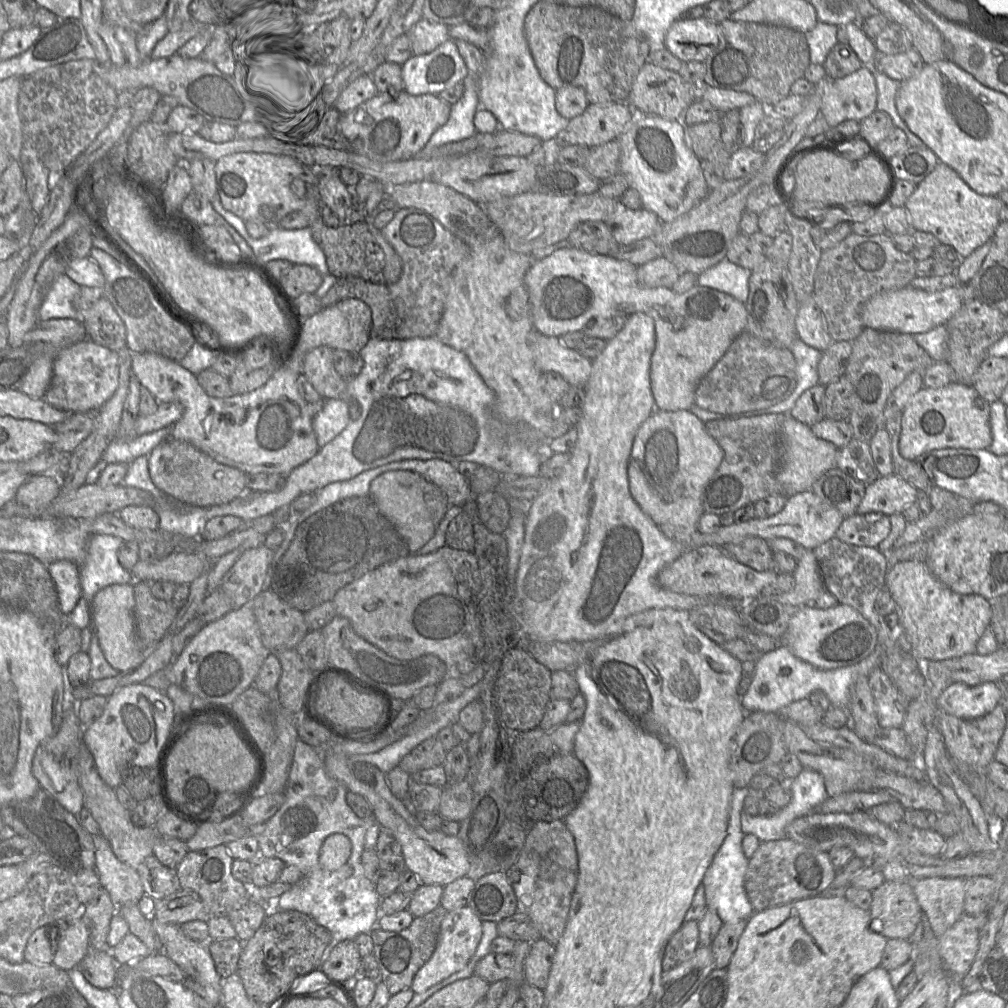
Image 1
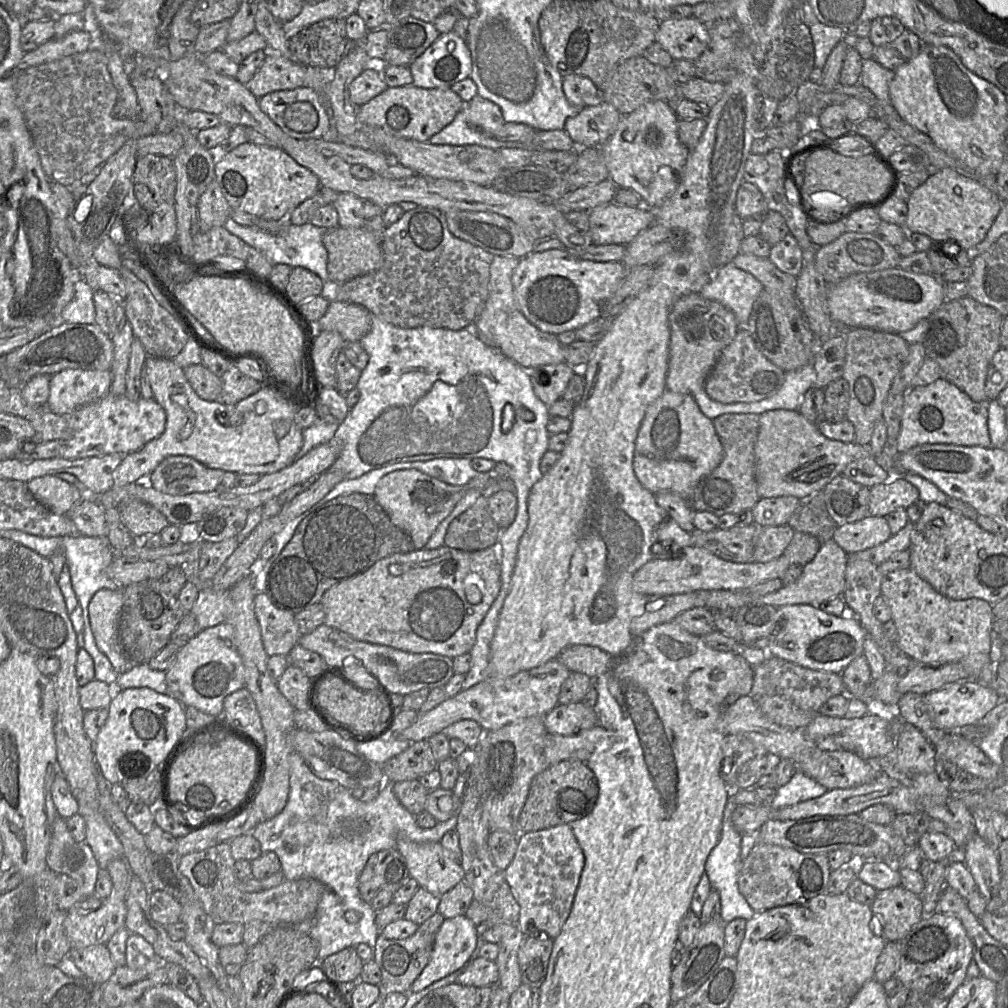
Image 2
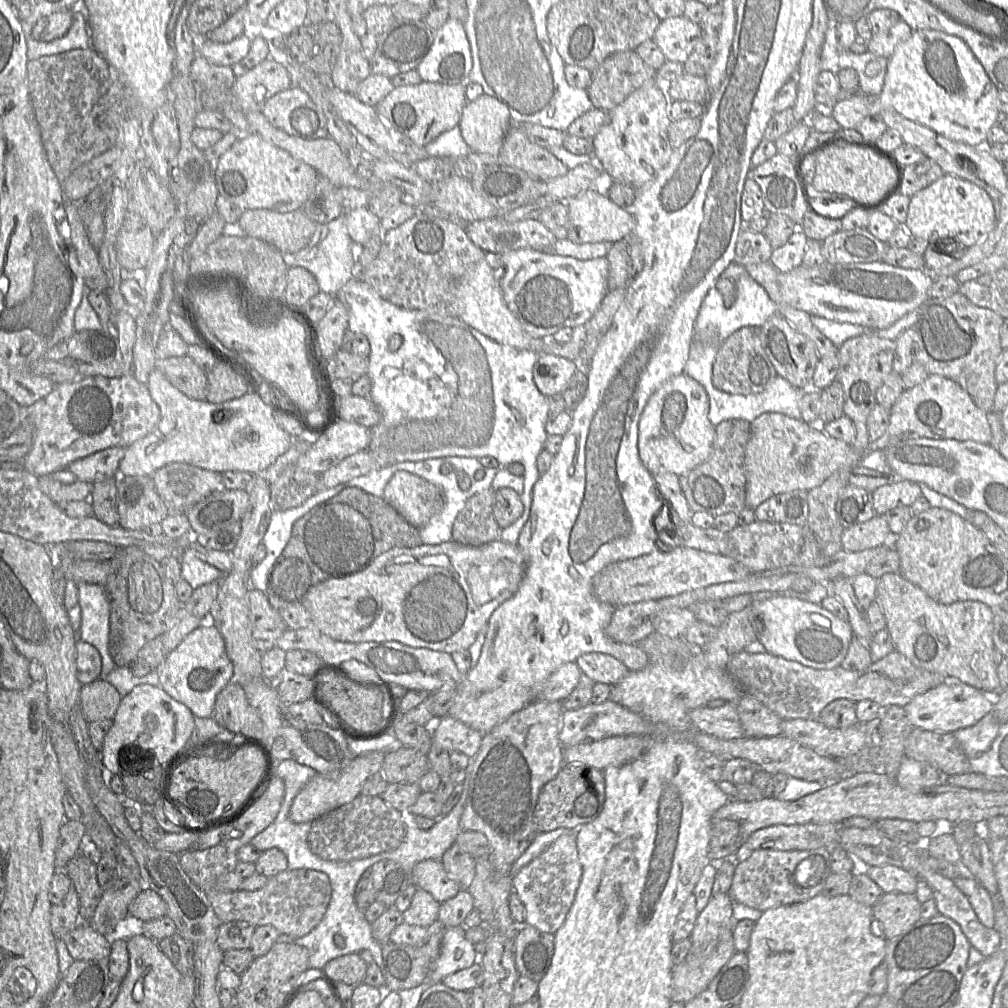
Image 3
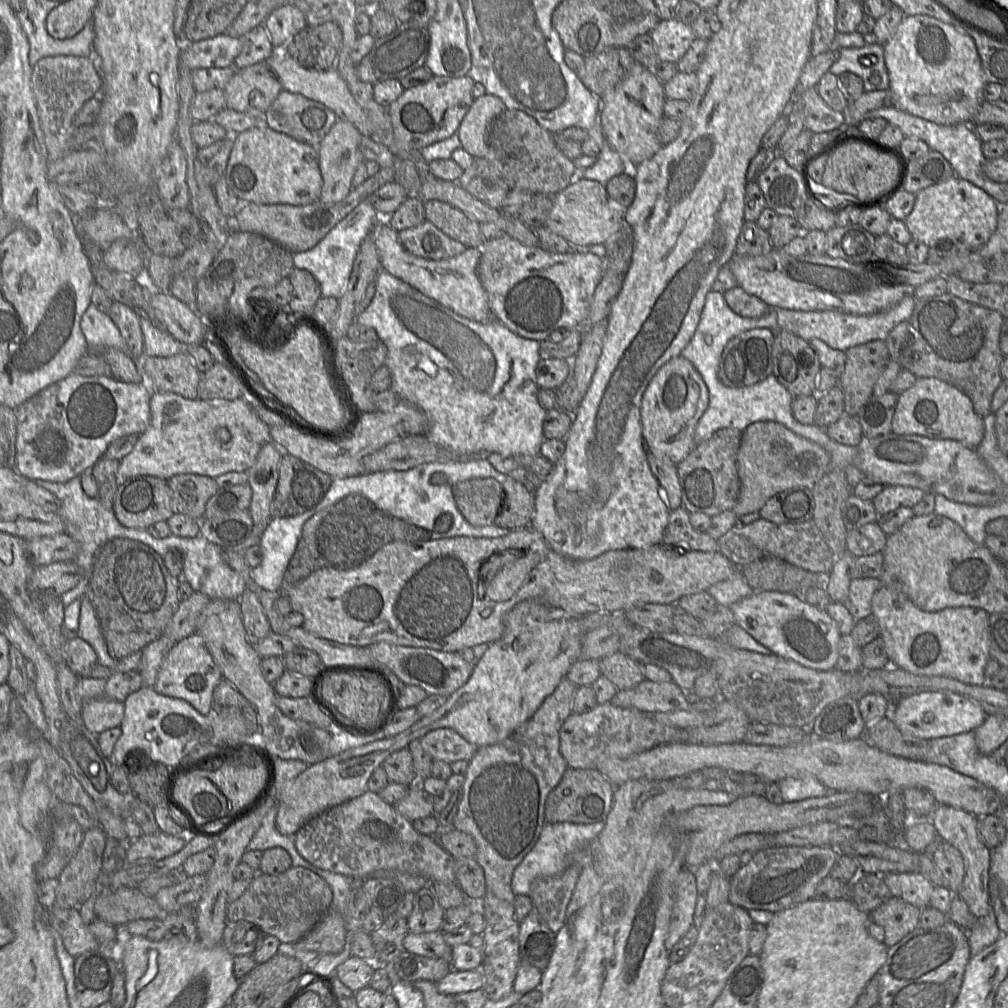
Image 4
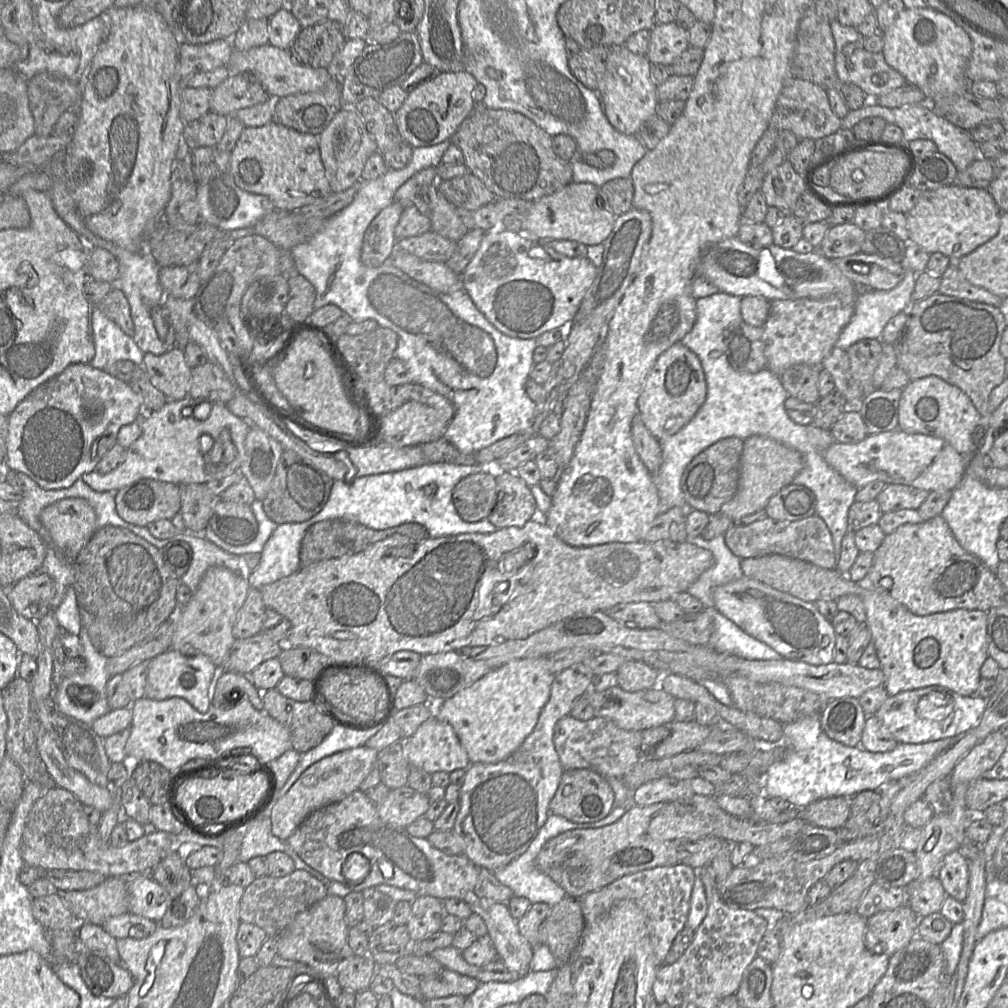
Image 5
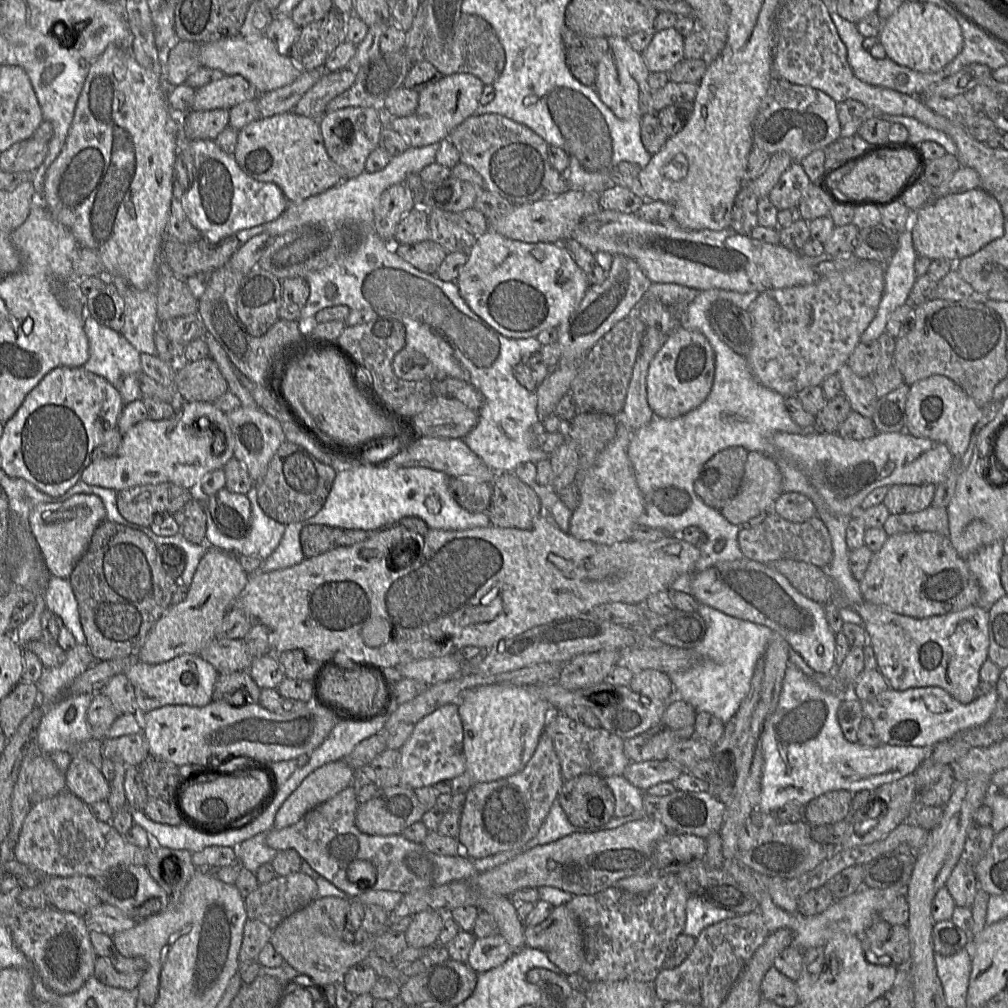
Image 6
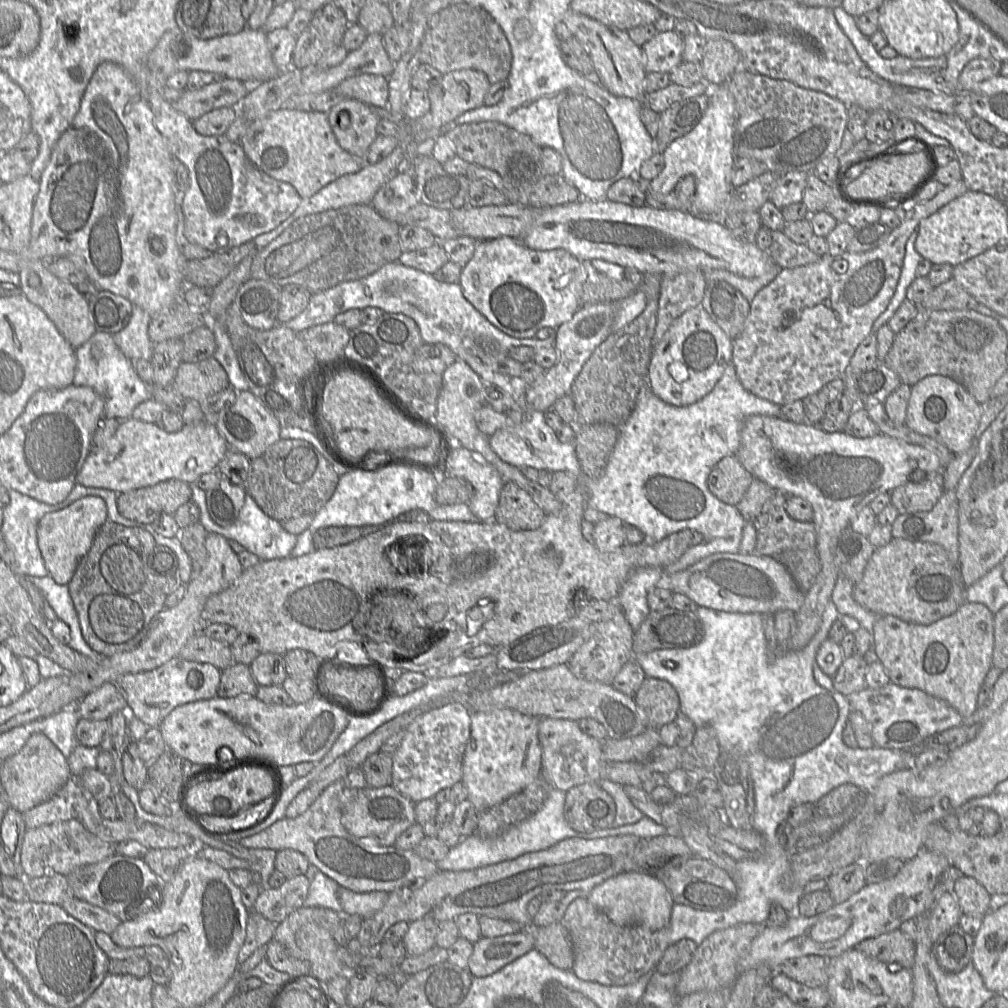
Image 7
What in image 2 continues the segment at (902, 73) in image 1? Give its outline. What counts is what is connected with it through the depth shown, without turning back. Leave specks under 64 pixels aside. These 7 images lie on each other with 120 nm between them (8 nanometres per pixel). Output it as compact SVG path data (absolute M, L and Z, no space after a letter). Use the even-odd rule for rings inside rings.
M906 30L894 41L874 46L872 58L882 67L895 70L913 59L922 47L921 40L913 32Z

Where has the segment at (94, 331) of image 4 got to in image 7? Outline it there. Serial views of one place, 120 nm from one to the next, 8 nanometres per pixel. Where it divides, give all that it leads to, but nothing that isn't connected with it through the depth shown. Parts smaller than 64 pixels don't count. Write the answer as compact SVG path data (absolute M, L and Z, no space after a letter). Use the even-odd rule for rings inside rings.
M96 331L75 352L77 365L72 384L94 389L104 400L106 418L116 418L119 421L132 418L136 406L151 399L151 387L140 379L133 361L122 353L111 334Z

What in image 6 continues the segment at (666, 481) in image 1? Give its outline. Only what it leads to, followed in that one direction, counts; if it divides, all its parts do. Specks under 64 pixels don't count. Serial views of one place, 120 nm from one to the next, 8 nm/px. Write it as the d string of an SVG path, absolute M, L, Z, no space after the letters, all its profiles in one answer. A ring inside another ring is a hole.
M678 326L651 361L646 379L647 402L653 414L675 419L696 409L708 397L715 374L714 351L700 332Z

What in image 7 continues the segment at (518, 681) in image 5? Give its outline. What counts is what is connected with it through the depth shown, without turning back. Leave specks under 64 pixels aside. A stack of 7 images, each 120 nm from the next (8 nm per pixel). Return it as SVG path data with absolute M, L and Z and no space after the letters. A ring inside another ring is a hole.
M512 709L471 712L470 736L463 756L462 779L467 799L479 813L520 792L542 773L539 720Z

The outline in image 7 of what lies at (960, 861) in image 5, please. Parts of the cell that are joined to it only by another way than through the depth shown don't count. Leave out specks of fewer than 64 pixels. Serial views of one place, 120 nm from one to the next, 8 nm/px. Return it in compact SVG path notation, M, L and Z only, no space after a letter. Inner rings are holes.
M960 875L954 882L952 892L963 914L984 916L990 911L991 895L975 878Z

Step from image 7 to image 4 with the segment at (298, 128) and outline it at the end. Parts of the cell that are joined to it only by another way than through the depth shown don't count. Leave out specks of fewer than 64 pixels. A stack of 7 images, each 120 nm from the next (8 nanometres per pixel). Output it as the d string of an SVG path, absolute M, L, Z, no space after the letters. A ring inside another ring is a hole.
M264 124L232 136L234 145L227 164L226 179L243 203L305 206L318 201L323 180L317 147Z

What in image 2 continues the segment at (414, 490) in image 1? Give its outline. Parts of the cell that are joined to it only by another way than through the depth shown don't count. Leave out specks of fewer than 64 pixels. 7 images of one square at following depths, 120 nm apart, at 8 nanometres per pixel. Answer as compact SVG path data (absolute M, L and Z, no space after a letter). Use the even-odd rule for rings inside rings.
M405 469L383 476L376 484L373 496L391 522L411 537L415 549L422 549L438 524L451 513L468 490L468 483L450 485L418 470Z

